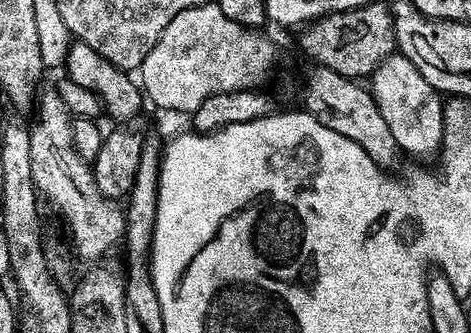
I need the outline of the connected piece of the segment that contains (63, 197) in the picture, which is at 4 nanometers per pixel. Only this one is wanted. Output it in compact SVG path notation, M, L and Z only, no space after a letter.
M55 90L41 91L34 104L36 121L30 124L30 174L37 193L52 203L64 219L72 248L84 260L100 262L111 248L121 247L124 239L125 209L102 194L94 182L92 165L74 148L73 117L68 115L62 98Z

